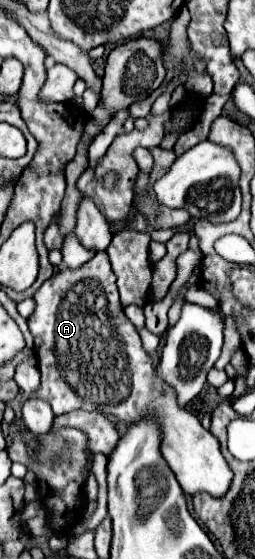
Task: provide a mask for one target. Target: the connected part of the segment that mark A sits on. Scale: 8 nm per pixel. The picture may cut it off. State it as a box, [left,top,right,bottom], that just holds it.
[28,252,234,498]

